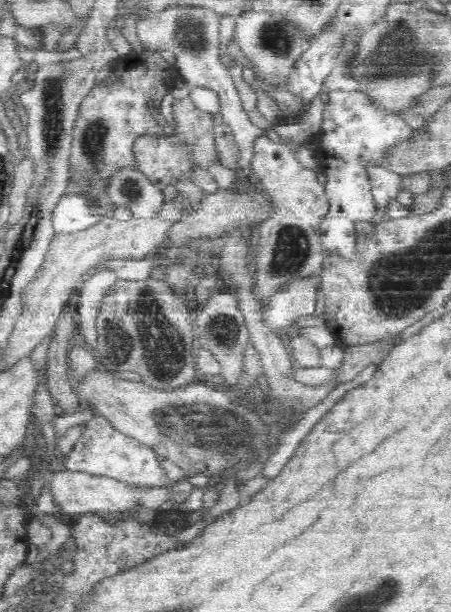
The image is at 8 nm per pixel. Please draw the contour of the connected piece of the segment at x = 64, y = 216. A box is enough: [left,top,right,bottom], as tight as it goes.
[53,191,109,233]

